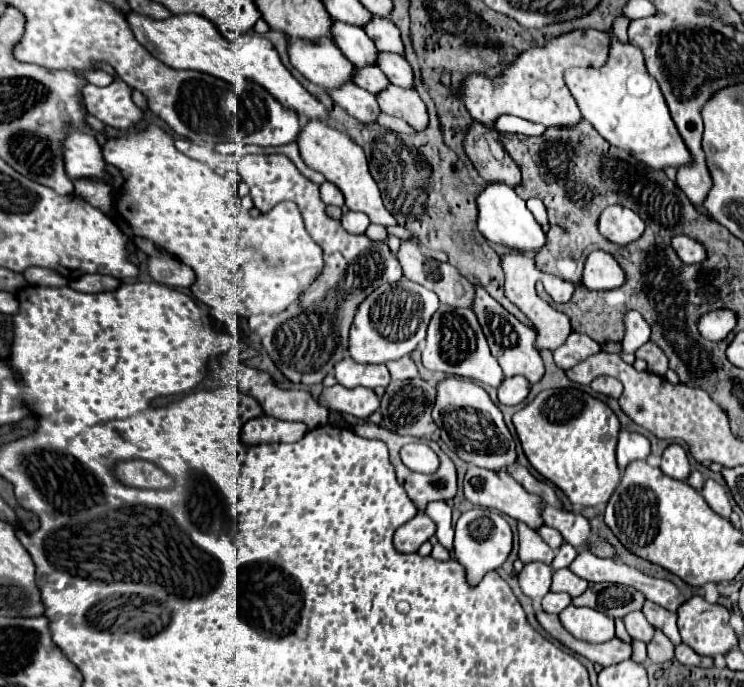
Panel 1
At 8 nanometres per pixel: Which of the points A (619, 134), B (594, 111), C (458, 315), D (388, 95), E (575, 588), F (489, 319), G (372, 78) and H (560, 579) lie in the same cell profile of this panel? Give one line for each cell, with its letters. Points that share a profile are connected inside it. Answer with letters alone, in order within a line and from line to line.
A B
C
D
E H
F
G

